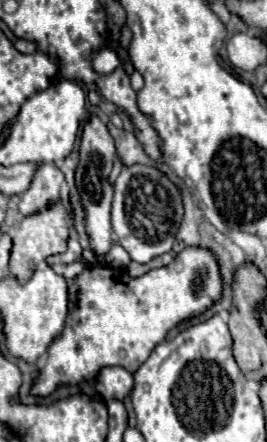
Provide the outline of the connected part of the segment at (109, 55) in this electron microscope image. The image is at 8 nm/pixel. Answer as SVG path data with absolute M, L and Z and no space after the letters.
M104 48L92 58L92 70L100 72L100 74L114 72L118 66L120 66L120 60L112 48Z

